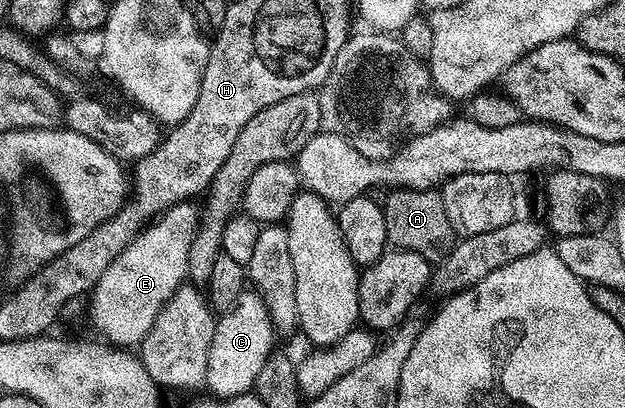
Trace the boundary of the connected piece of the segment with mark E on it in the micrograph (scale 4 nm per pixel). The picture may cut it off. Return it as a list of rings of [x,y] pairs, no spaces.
[[[187,201],[172,205],[167,211],[162,212],[149,225],[142,228],[135,235],[130,244],[104,269],[104,277],[94,286],[90,303],[90,314],[94,317],[94,323],[101,338],[107,344],[118,349],[130,349],[141,344],[142,338],[152,329],[158,314],[164,309],[166,302],[176,293],[176,289],[183,286],[188,279],[188,253],[192,249],[192,243],[198,233],[200,224],[199,208],[194,208],[193,202]]]

